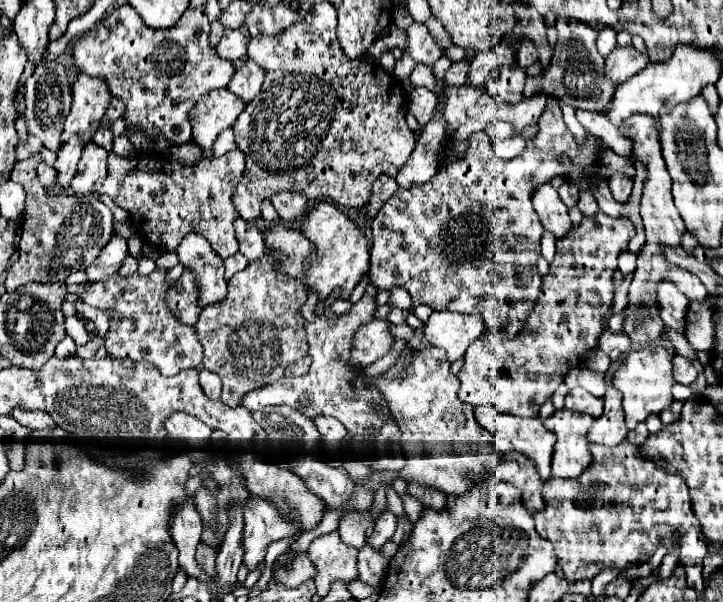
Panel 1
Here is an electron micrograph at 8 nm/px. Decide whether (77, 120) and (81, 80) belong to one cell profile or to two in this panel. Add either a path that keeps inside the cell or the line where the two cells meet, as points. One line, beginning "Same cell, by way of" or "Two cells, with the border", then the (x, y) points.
Same cell, by way of (80, 100)

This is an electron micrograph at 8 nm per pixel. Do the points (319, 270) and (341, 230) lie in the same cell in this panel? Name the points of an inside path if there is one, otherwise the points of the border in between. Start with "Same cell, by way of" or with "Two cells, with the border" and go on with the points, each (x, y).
Same cell, by way of (333, 253)

